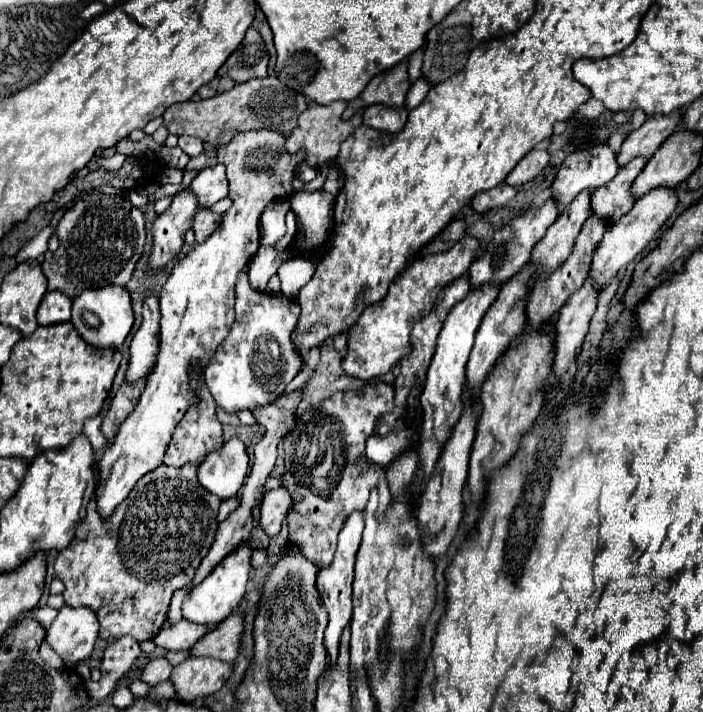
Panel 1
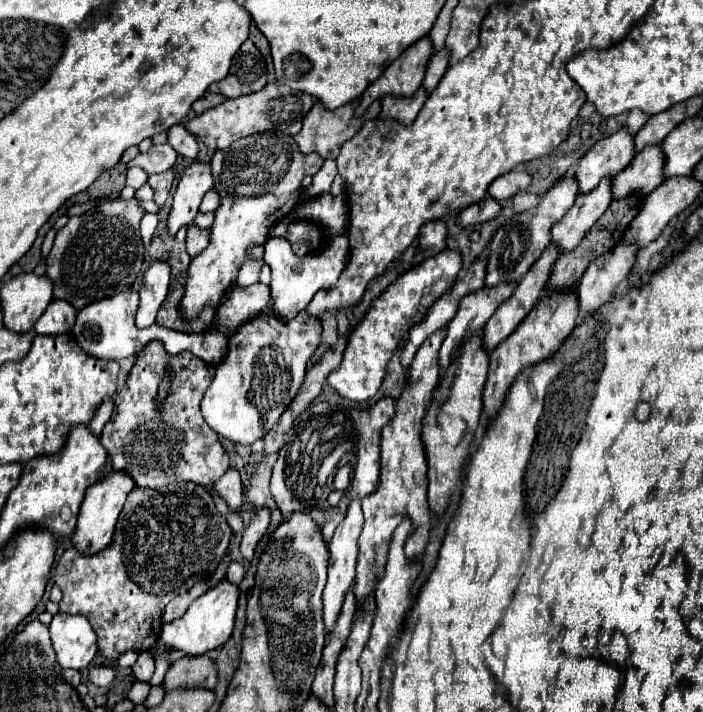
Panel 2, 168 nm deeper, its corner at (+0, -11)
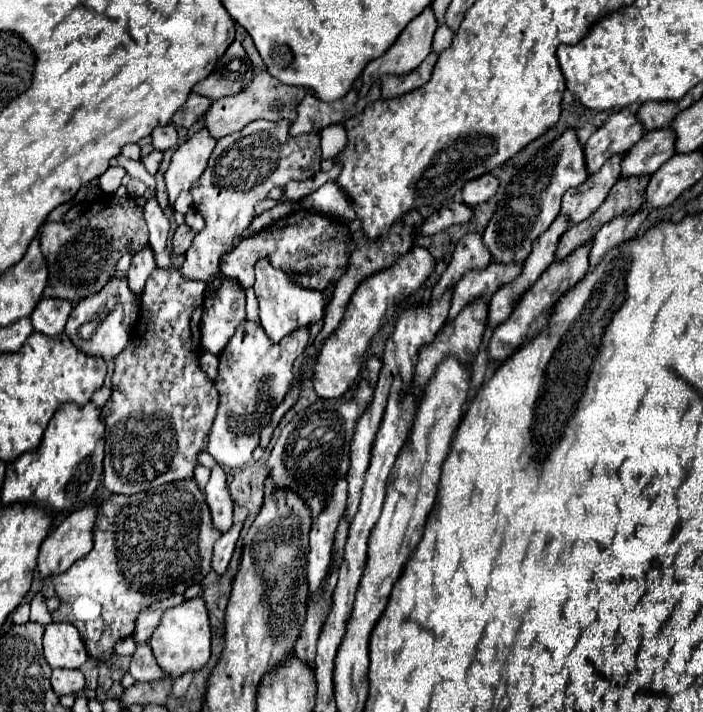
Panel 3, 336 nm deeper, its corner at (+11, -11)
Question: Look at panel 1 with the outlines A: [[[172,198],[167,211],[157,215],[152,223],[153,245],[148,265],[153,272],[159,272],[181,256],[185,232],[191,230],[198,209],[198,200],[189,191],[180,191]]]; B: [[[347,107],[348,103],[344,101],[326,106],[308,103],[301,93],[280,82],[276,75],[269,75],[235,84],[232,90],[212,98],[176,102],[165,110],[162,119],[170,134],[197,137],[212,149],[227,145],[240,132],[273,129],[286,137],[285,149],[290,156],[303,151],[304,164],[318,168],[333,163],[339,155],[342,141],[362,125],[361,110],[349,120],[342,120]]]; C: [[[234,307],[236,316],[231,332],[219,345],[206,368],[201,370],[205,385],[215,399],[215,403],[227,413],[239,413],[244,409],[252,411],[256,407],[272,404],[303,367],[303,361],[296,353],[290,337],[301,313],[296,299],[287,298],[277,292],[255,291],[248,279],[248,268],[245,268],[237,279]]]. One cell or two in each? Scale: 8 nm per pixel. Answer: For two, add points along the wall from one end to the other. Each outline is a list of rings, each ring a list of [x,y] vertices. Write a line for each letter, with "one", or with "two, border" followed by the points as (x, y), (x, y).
A: one
B: two, border (308, 103), (298, 116), (297, 123), (286, 137)
C: one

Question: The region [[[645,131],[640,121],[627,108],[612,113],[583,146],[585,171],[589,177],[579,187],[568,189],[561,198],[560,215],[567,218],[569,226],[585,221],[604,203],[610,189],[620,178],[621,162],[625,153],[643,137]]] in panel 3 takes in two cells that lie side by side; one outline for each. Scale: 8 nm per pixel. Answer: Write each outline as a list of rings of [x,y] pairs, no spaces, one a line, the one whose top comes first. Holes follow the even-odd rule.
[[[627,108],[612,113],[583,146],[585,171],[594,175],[613,155],[624,156],[644,133],[636,114]]]
[[[613,155],[596,174],[586,178],[579,187],[566,191],[561,198],[559,214],[567,218],[569,226],[582,223],[604,203],[620,178],[622,159],[623,156]]]

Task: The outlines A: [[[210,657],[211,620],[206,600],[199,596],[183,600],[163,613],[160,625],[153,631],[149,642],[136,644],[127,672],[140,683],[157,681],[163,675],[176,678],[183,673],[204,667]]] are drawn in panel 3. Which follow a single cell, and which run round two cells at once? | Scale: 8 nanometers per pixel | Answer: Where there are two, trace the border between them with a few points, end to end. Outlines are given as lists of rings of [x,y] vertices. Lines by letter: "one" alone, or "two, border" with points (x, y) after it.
A: two, border (149, 642), (155, 661), (165, 674)

